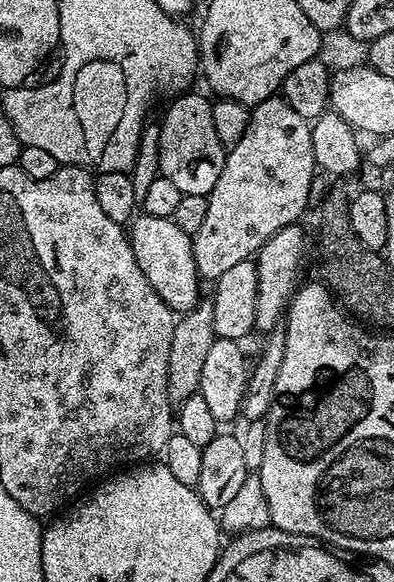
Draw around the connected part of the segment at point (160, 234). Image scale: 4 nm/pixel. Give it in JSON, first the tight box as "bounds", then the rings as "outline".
{"bounds":[127,214,203,314],"outline":[[[144,214],[132,221],[127,235],[135,262],[139,262],[139,270],[143,270],[155,294],[159,294],[159,298],[163,298],[163,302],[167,302],[167,306],[177,314],[187,313],[196,307],[202,295],[203,281],[195,266],[192,236],[179,230],[172,218],[155,218]]]}

